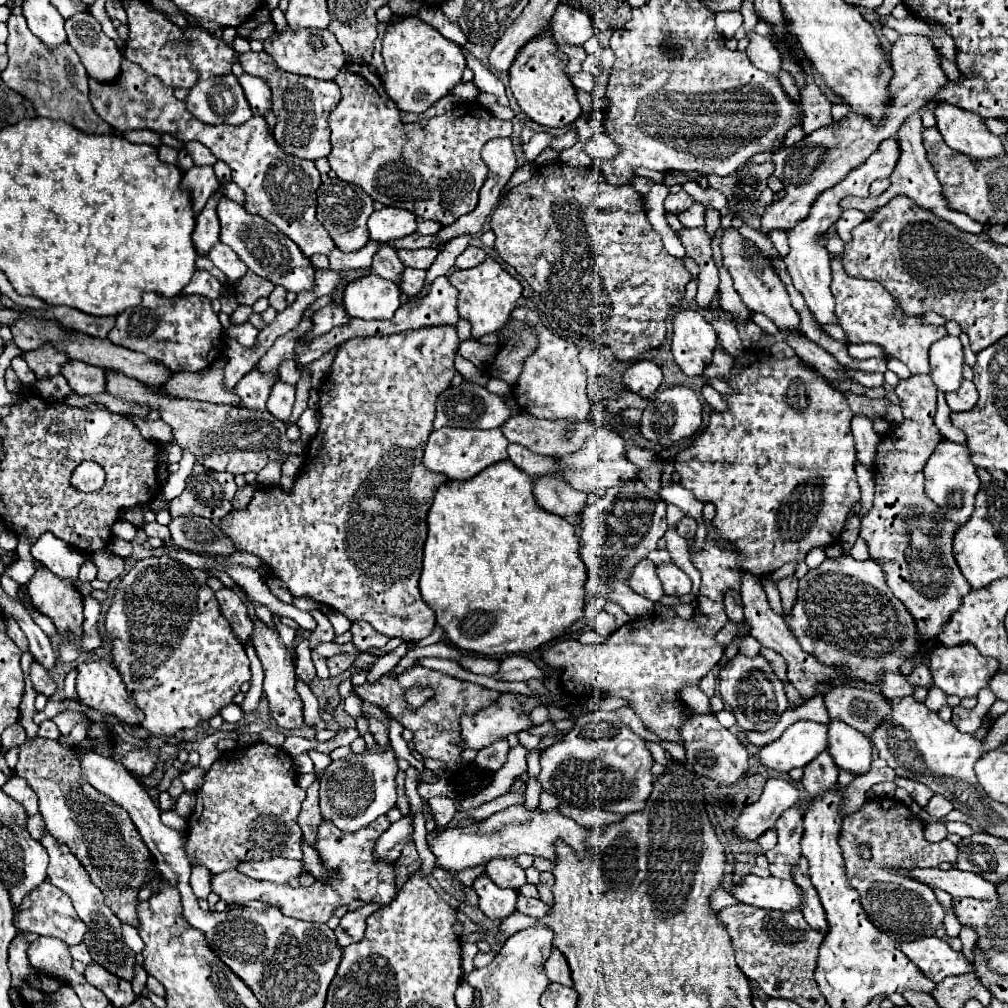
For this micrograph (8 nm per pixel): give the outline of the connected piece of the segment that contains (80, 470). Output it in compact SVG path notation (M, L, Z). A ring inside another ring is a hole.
M93 460L80 464L72 474L72 486L82 492L94 492L102 488L102 484L104 484L104 470L98 468L98 464Z

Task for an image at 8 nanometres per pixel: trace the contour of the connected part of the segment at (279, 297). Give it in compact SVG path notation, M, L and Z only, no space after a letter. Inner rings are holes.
M276 286L274 290L272 290L272 294L268 296L268 300L270 300L270 306L272 308L276 308L278 312L282 312L288 304L286 304L286 290L282 288L282 286Z

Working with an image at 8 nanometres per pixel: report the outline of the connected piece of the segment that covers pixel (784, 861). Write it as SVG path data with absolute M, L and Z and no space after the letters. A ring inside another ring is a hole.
M794 806L788 808L776 822L778 830L778 844L774 850L766 852L764 856L770 862L770 874L776 878L792 880L792 872L800 862L800 838L804 832L802 812Z

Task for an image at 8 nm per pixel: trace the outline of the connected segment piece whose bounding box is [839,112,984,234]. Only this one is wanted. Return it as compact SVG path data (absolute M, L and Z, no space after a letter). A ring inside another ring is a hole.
M912 114L906 118L906 122L900 126L898 130L898 142L900 142L900 158L898 158L898 164L894 168L894 172L890 174L890 188L886 192L882 192L882 196L878 198L860 198L854 196L848 196L840 201L840 207L842 210L858 209L862 212L872 212L880 206L884 206L886 202L890 202L894 196L910 196L920 208L926 208L926 212L934 212L934 216L940 216L942 220L954 224L956 228L962 228L964 232L970 232L970 234L980 234L984 232L984 226L970 220L966 214L962 212L956 212L948 206L948 200L942 196L942 186L938 182L938 178L934 176L934 168L932 164L926 160L926 150L922 146L922 122L920 122L920 114Z

